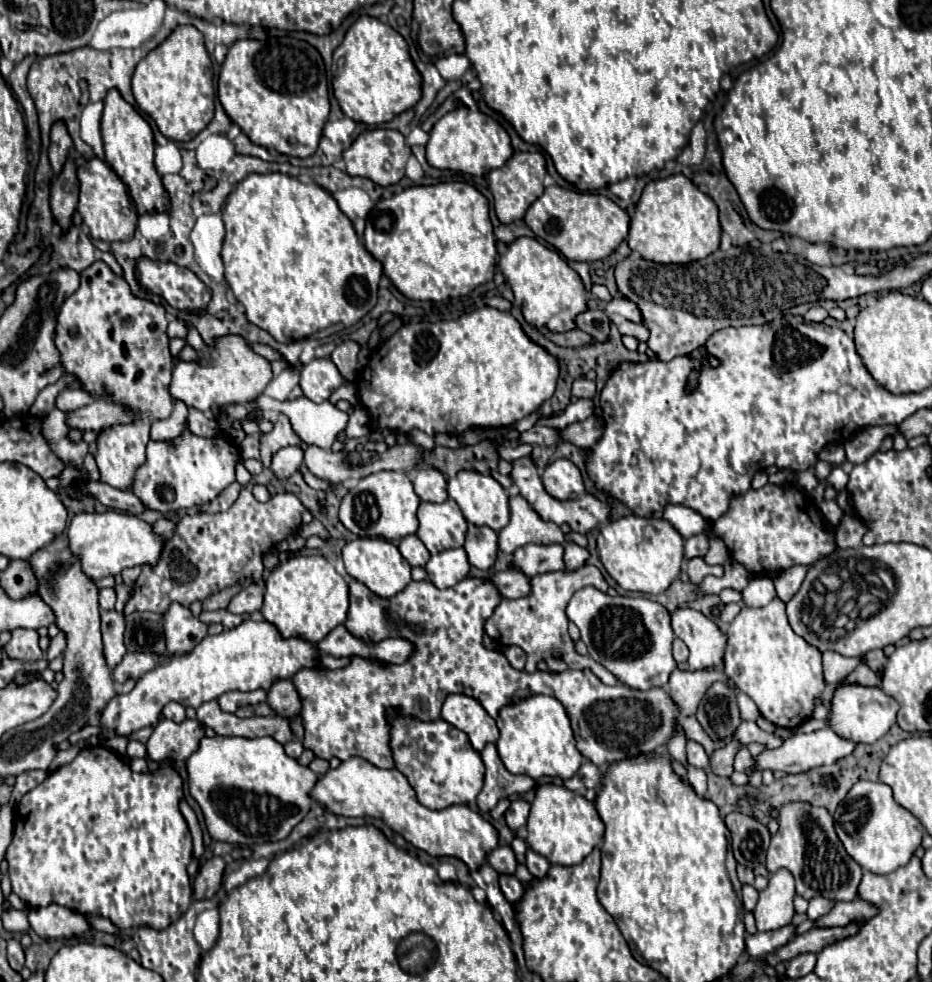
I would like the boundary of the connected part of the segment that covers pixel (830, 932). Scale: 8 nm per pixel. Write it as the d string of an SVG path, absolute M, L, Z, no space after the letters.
M851 922L847 926L837 926L837 928L813 928L805 934L795 936L795 940L791 940L787 946L779 948L777 952L767 954L765 960L769 966L773 966L777 962L787 962L789 958L793 958L801 952L815 952L817 954L817 952L821 952L821 948L857 934L859 928L861 928L861 924L857 924L857 922Z

